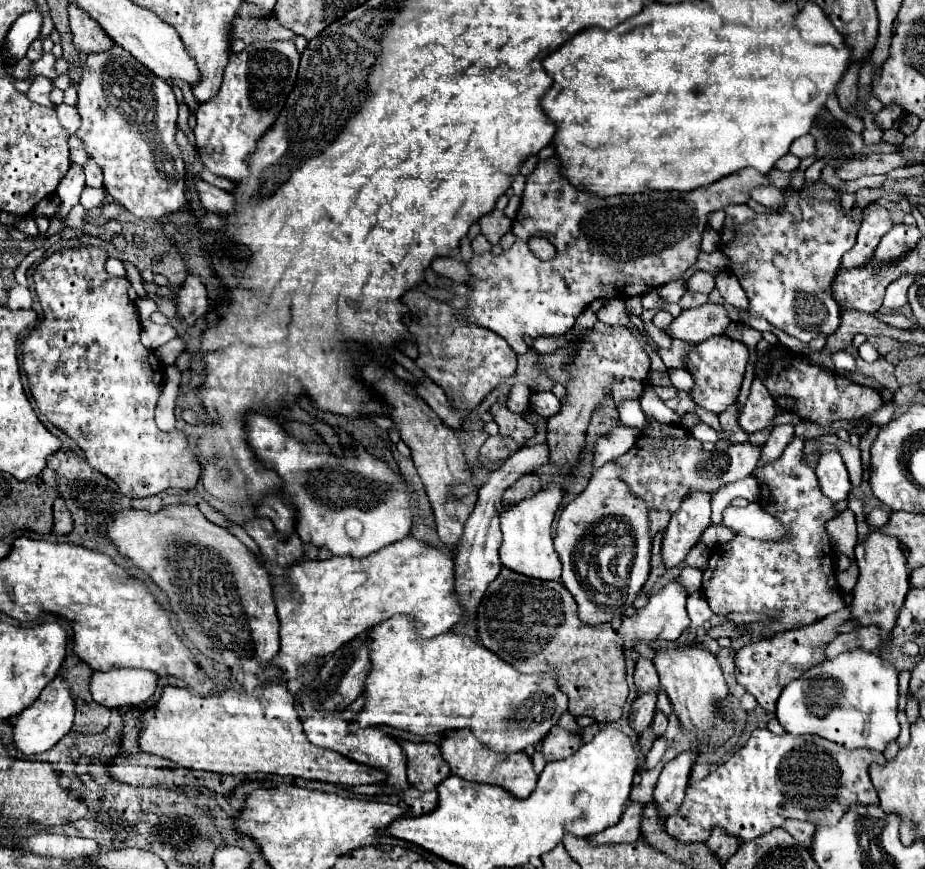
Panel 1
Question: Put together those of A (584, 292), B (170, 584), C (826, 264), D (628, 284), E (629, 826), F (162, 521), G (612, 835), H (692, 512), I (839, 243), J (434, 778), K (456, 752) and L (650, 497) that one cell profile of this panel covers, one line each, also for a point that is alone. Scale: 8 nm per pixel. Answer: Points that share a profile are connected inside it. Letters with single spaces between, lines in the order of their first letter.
A D
B F
C I
E G
H
J
K
L

